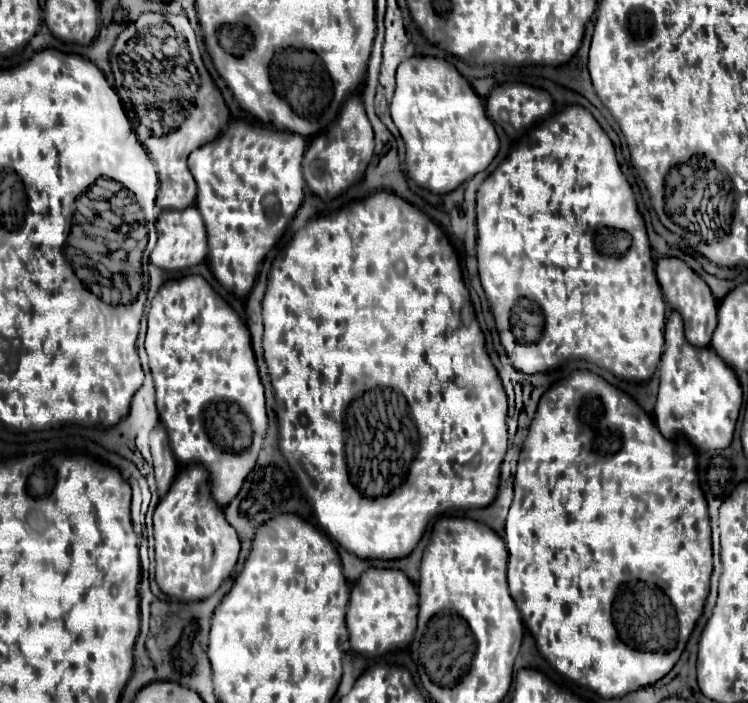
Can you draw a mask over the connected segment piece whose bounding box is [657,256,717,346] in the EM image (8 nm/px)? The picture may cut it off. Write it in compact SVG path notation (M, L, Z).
M659 258L657 260L657 280L665 294L665 300L671 304L673 310L681 312L685 322L685 336L693 346L709 346L711 334L717 326L717 300L711 294L711 288L703 278L699 278L687 262L679 258Z

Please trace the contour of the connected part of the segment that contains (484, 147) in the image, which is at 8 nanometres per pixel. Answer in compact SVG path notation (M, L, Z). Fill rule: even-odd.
M411 56L403 60L397 68L397 90L391 100L391 118L401 132L407 148L407 174L419 186L445 194L455 190L461 182L473 178L477 172L485 170L499 152L497 132L487 117L484 101L471 88L471 84L457 72L453 64L433 56Z

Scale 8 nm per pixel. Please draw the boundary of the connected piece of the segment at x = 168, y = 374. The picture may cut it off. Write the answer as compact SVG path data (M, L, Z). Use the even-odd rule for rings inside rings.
M199 274L165 282L151 302L147 322L145 350L155 380L159 418L169 434L171 448L181 462L205 464L211 472L215 502L227 506L253 470L267 430L265 394L251 348L251 334L235 310ZM217 402L237 404L247 414L253 440L243 452L223 450L207 436L203 412Z

